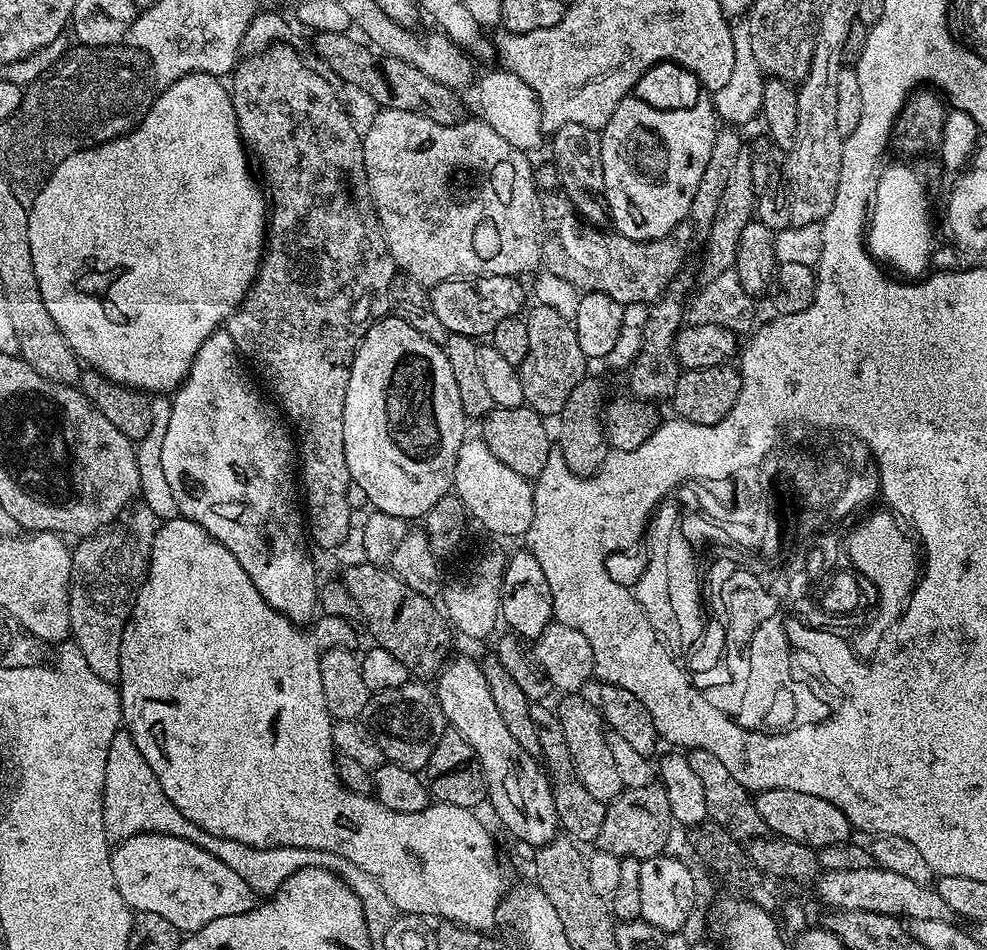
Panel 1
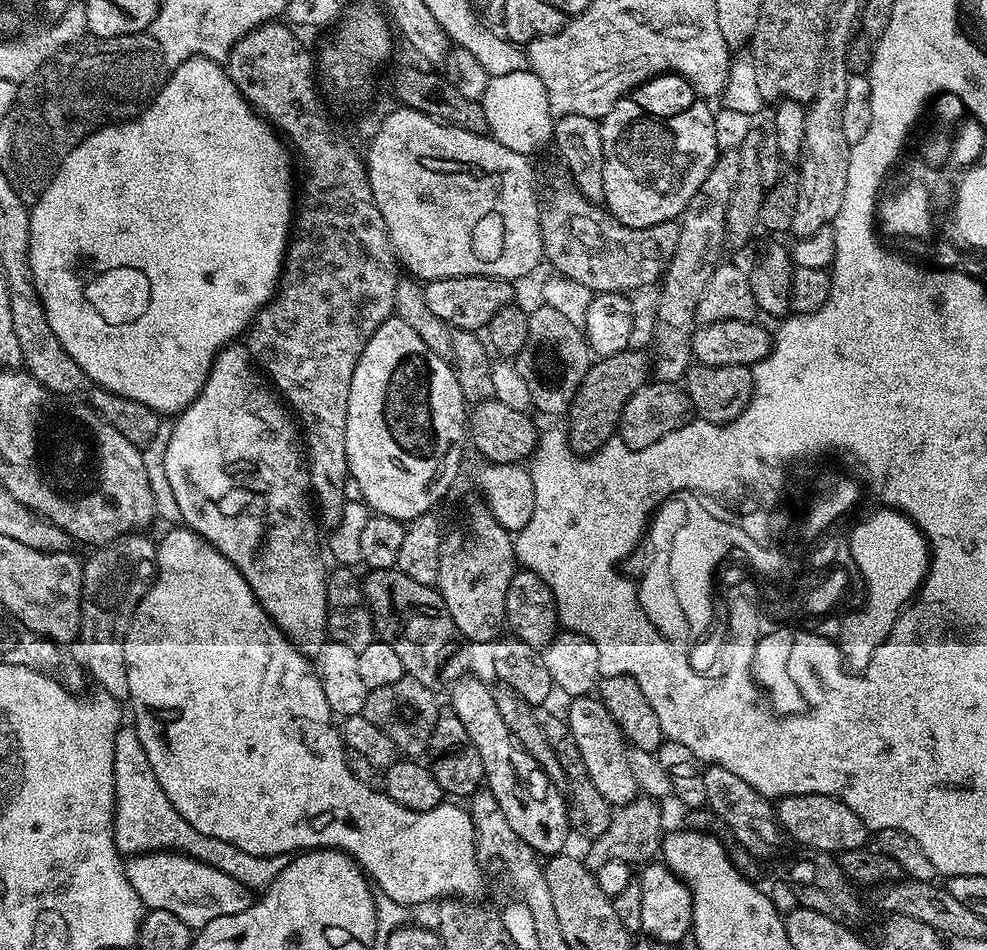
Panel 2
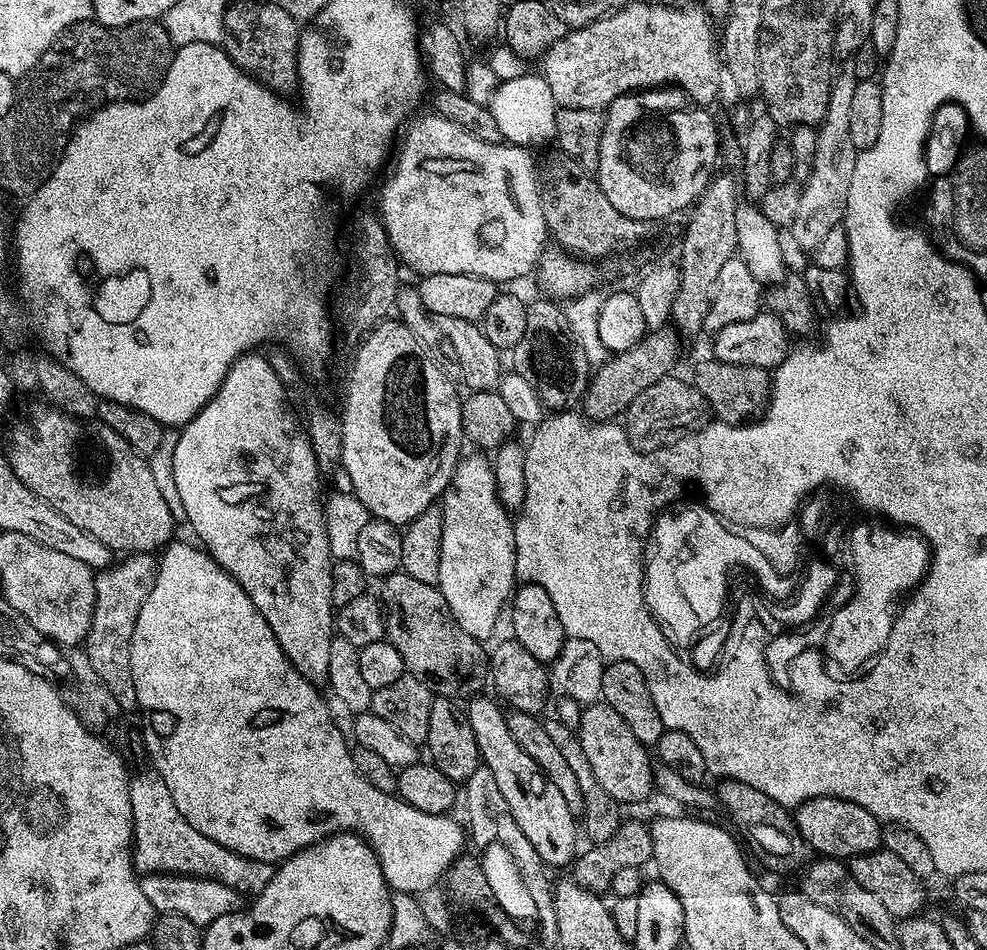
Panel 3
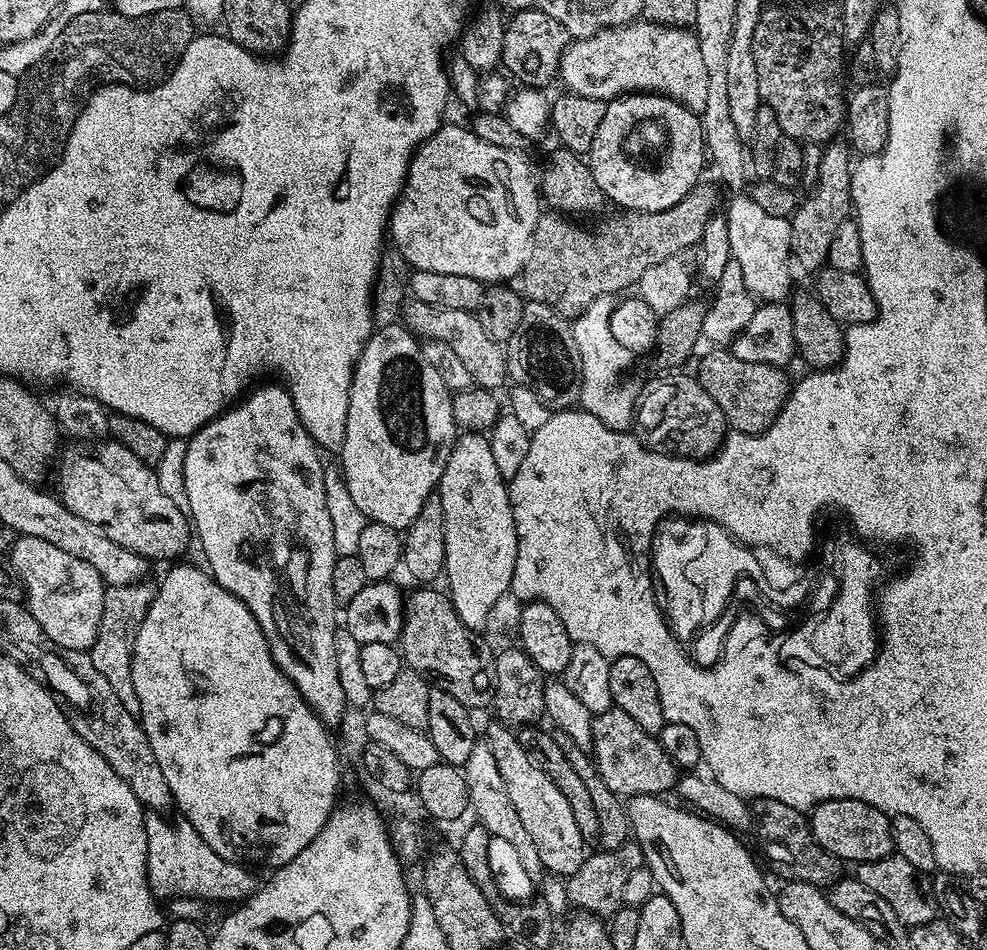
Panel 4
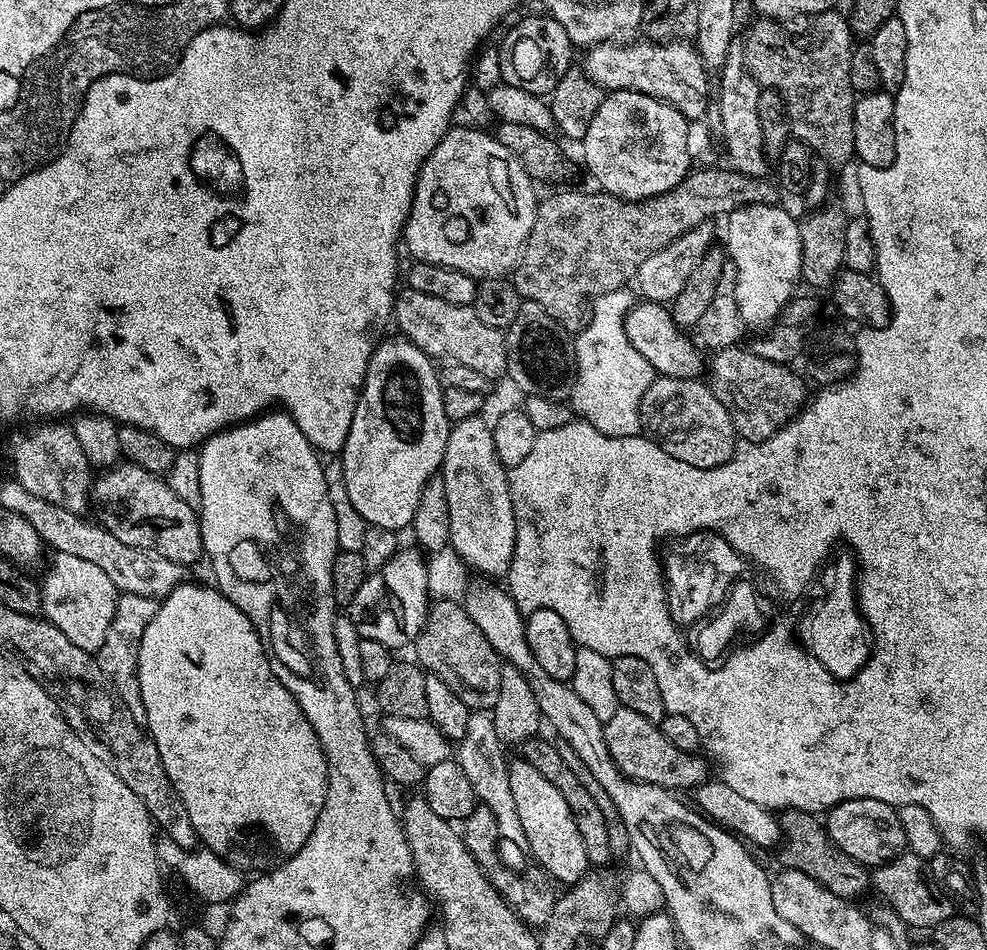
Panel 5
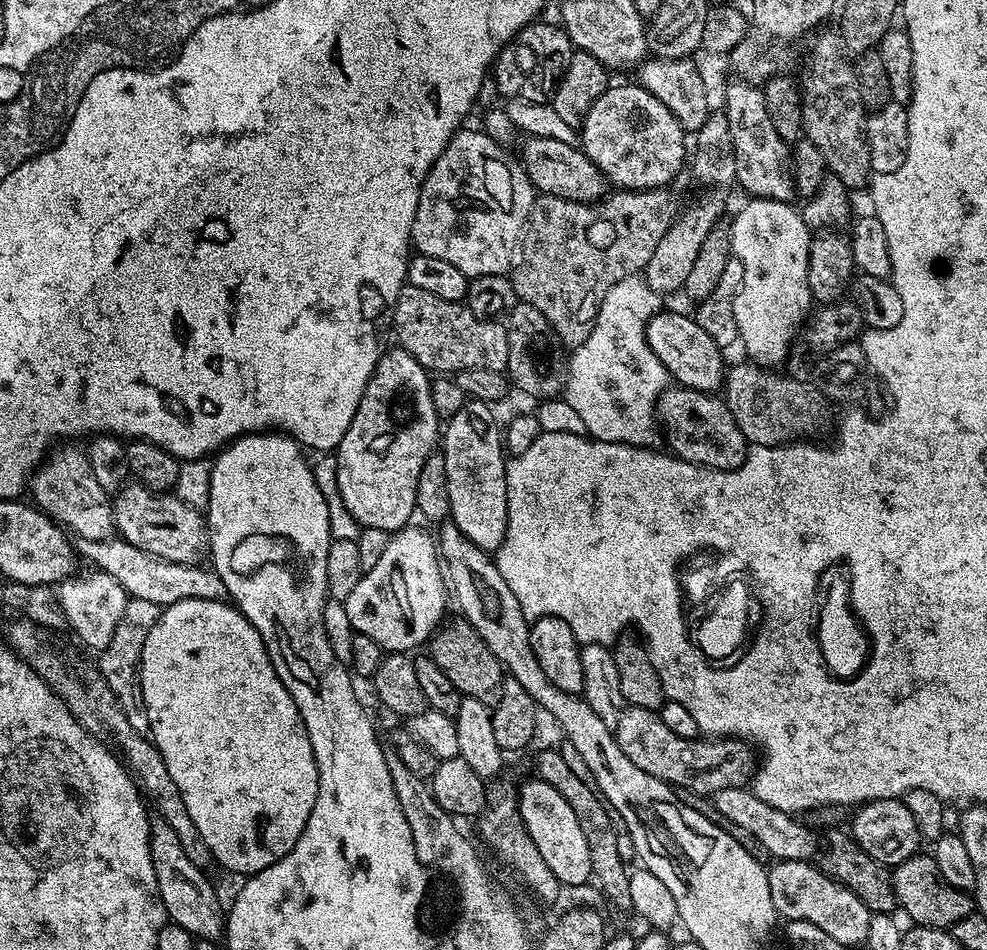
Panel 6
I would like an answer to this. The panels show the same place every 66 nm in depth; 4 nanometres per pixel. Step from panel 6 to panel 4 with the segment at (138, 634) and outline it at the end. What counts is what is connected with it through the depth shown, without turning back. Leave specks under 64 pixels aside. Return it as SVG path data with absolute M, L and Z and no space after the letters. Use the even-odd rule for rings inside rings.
M148 582L138 584L113 584L107 589L102 606L102 622L98 626L98 638L94 638L94 646L90 655L98 674L110 682L114 694L122 701L122 706L130 710L135 717L140 715L138 694L134 694L134 674L132 673L132 647L136 641L136 631L140 628L142 618L146 618L146 610L150 610L152 600L156 597L156 588Z

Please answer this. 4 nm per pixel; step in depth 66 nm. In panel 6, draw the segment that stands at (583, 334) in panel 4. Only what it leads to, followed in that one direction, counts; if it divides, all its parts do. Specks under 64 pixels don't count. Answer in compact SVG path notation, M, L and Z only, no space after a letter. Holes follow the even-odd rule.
M639 275L627 276L614 284L600 304L596 315L596 325L586 338L571 353L568 360L568 380L564 383L563 399L574 406L578 418L582 418L584 431L591 439L615 444L632 444L636 448L655 445L658 440L658 424L654 419L660 395L669 387L670 377L666 366L650 350L648 339L644 336L644 326L648 319L661 311L661 293L655 292Z

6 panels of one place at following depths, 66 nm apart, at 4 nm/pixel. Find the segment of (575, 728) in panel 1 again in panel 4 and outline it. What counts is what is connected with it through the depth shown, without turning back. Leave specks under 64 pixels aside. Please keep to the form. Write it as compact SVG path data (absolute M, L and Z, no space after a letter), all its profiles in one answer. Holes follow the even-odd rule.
M613 706L593 715L590 752L602 782L606 782L618 797L660 796L668 794L664 792L671 793L676 787L678 769L670 754L666 754L659 739L646 734L646 730L626 714L626 710Z

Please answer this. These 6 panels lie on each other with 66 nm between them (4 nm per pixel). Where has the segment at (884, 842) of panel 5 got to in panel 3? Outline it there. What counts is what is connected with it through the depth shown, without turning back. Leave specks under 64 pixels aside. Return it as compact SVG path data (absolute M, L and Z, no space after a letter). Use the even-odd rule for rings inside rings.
M819 796L796 805L794 819L796 829L802 834L808 847L813 853L824 858L865 856L877 851L884 838L882 821L874 818L874 814L870 814L868 810L862 810L862 806L854 802L833 796Z

